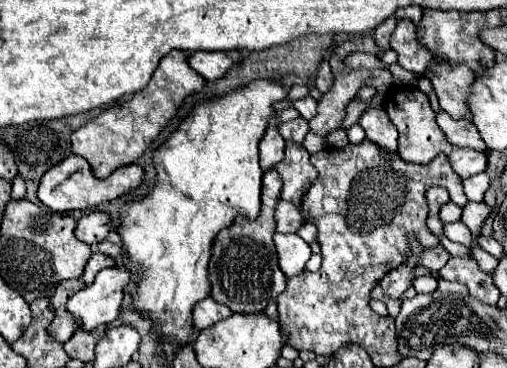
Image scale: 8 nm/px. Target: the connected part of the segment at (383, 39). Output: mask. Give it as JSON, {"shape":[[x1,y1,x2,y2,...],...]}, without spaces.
{"shape":[[392,16,392,18,384,20,384,22,380,24,380,28,376,28,376,30,374,30,376,44,378,44,382,50,388,50,388,48,390,48,390,36,392,36,394,28,396,28,396,18]]}

